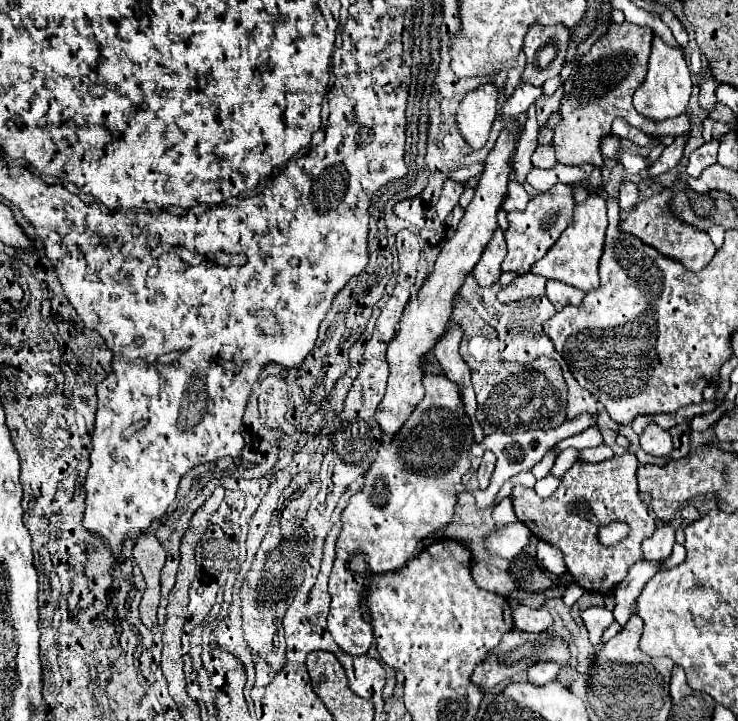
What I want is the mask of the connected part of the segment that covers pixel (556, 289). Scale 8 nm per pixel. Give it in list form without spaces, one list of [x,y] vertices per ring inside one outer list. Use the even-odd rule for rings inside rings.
[[[547,281],[547,297],[557,309],[561,309],[565,305],[579,305],[583,301],[585,293],[567,283],[561,283],[561,281]]]

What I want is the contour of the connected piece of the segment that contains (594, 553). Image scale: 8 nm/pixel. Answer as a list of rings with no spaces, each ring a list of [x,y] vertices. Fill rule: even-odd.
[[[623,453],[605,463],[577,461],[561,477],[561,485],[549,499],[541,499],[535,489],[523,485],[515,485],[511,491],[517,519],[523,521],[537,539],[561,549],[567,571],[575,583],[589,593],[611,593],[625,579],[627,569],[643,559],[641,541],[655,531],[655,521],[637,489],[637,465],[639,461],[633,453]],[[611,521],[623,521],[631,531],[627,539],[615,547],[603,547],[597,541],[597,529]]]

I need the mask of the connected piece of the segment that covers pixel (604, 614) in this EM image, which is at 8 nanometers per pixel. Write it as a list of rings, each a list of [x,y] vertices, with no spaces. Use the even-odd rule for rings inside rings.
[[[589,607],[587,611],[581,613],[581,617],[583,617],[583,623],[589,631],[589,643],[593,645],[593,657],[591,659],[595,659],[595,653],[597,653],[595,647],[601,643],[603,631],[613,623],[613,613],[607,611],[605,607]]]

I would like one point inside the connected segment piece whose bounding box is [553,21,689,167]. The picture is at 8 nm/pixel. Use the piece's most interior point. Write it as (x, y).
(602, 88)

